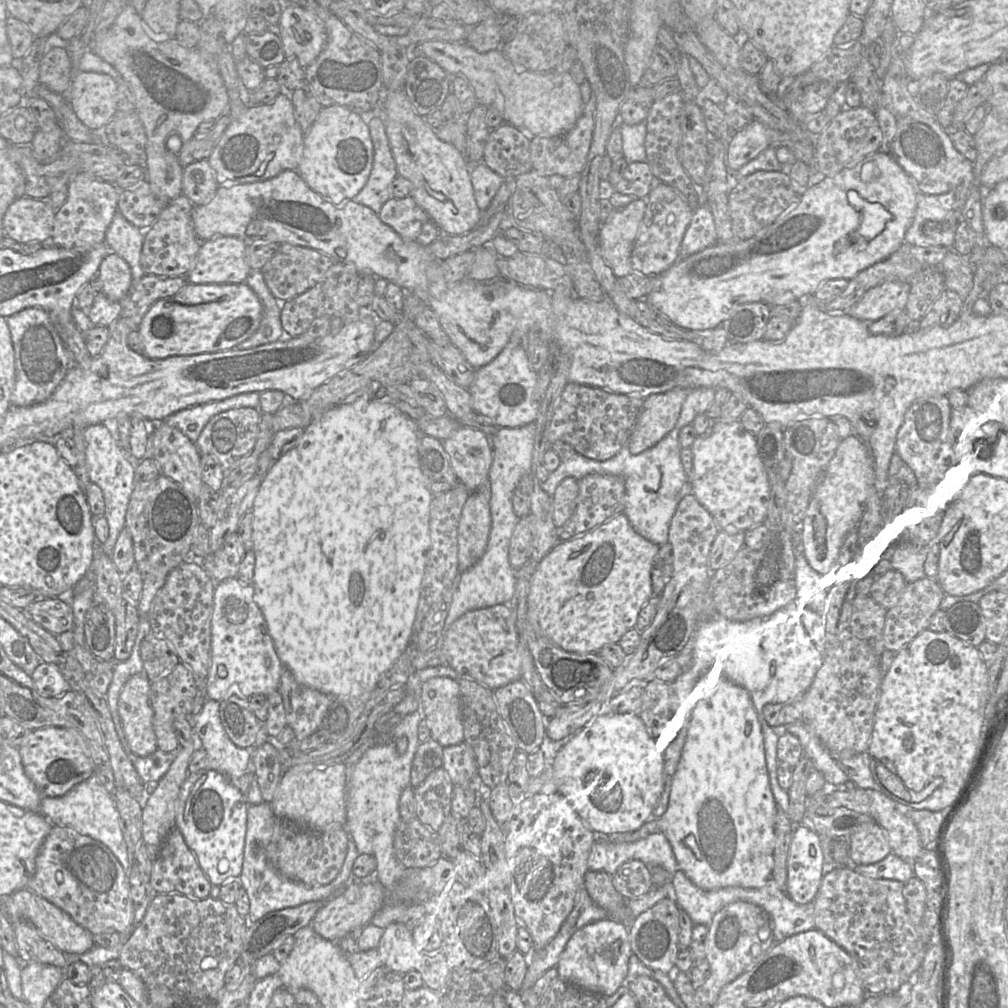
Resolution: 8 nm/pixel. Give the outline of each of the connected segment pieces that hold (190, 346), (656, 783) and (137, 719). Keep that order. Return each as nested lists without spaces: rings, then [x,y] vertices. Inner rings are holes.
[[[244,282],[237,284],[190,284],[177,293],[156,301],[143,316],[137,330],[143,341],[143,355],[149,359],[196,355],[231,350],[251,337],[260,326],[263,308],[260,299]]]
[[[609,713],[572,738],[557,754],[552,777],[540,794],[565,797],[593,832],[622,833],[638,829],[651,818],[663,790],[663,777],[661,741],[649,732],[639,715]]]
[[[144,673],[133,675],[123,686],[118,699],[118,713],[127,744],[140,757],[157,750],[150,683]]]

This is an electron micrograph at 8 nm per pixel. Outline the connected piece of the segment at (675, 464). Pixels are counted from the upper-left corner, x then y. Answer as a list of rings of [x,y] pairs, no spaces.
[[[699,387],[689,390],[675,427],[656,445],[636,455],[624,446],[616,455],[604,461],[593,460],[575,453],[569,460],[561,460],[558,468],[549,473],[546,481],[540,483],[541,489],[552,497],[560,482],[568,477],[578,480],[588,474],[620,476],[624,479],[626,488],[624,514],[634,530],[660,547],[669,543],[669,528],[678,504],[686,495],[692,493],[690,480],[681,462],[679,433],[684,426],[691,424],[696,416],[704,415],[714,402],[714,398],[713,388]]]

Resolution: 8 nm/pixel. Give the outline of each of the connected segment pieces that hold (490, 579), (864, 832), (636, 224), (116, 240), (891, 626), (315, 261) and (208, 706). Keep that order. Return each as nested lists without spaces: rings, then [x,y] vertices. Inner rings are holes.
[[[528,423],[519,427],[502,427],[496,434],[490,437],[493,460],[488,473],[488,479],[491,484],[491,497],[489,508],[491,514],[491,530],[485,553],[481,559],[469,570],[460,573],[457,589],[453,593],[449,612],[445,621],[445,630],[449,628],[457,619],[465,613],[483,608],[489,608],[495,605],[508,604],[515,592],[516,570],[509,562],[509,544],[512,533],[520,518],[516,516],[512,505],[512,496],[520,479],[532,469],[532,453],[535,439],[535,423]]]
[[[875,821],[862,824],[850,835],[849,855],[853,864],[874,864],[890,853],[885,833]]]
[[[647,197],[638,198],[616,209],[601,226],[599,248],[617,278],[633,272],[631,254],[646,207]]]
[[[119,211],[115,213],[106,231],[106,245],[129,264],[133,283],[145,275],[140,263],[144,231],[132,225]]]
[[[924,576],[913,582],[906,582],[901,596],[893,607],[887,609],[883,628],[883,643],[885,649],[899,652],[919,633],[928,629],[932,615],[940,608],[945,592],[936,578]]]
[[[284,243],[260,270],[273,296],[278,300],[289,300],[320,282],[333,263],[334,260],[330,256],[317,250]]]
[[[207,699],[195,717],[193,731],[196,744],[205,750],[205,770],[214,770],[227,778],[254,773],[252,751],[237,747],[226,734],[219,716],[219,702]]]

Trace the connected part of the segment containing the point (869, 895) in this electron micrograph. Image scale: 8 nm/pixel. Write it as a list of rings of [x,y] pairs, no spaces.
[[[849,867],[835,868],[823,875],[819,889],[812,900],[812,903],[814,904],[814,929],[818,929],[824,933],[828,938],[830,938],[848,953],[848,955],[854,961],[854,969],[860,978],[867,995],[891,994],[897,992],[898,990],[903,990],[904,987],[906,987],[916,975],[927,950],[932,946],[932,934],[924,926],[923,919],[922,924],[915,924],[908,914],[906,901],[903,896],[904,885],[904,883],[896,880],[869,878],[857,873],[855,870]]]

